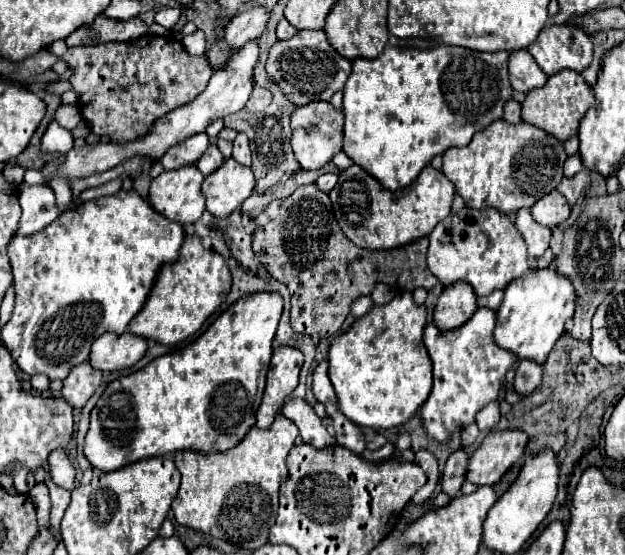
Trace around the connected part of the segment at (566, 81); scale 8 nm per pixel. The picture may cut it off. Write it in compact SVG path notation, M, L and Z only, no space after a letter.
M562 69L556 75L548 77L544 87L526 93L526 99L522 103L522 121L540 127L542 131L558 137L560 141L566 141L578 133L580 119L584 117L590 105L594 105L594 95L586 81L580 77L580 73L572 69Z

